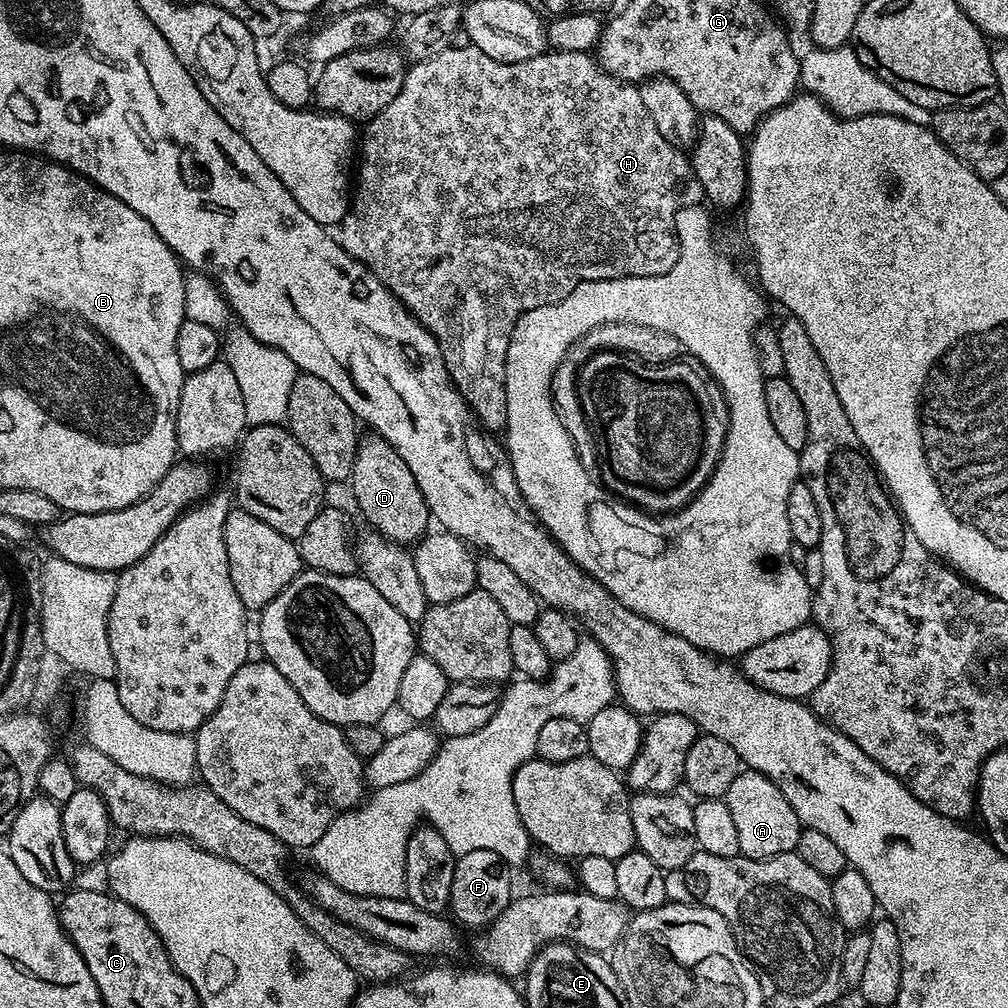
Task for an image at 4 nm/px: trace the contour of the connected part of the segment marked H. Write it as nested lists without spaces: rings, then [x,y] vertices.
[[[449,46],[446,50],[442,50],[442,54],[434,54],[434,58],[415,61],[404,73],[402,90],[398,90],[398,98],[394,98],[394,102],[390,102],[390,106],[386,106],[386,110],[382,110],[382,114],[378,114],[374,119],[367,121],[365,128],[368,129],[365,132],[363,129],[362,139],[358,144],[360,181],[357,184],[355,181],[354,195],[351,197],[348,213],[344,215],[343,222],[338,225],[340,245],[358,262],[366,265],[378,279],[382,280],[385,286],[416,315],[418,322],[422,322],[422,326],[430,329],[442,350],[444,365],[450,374],[452,383],[456,385],[457,390],[462,394],[462,398],[471,408],[473,416],[488,430],[503,429],[506,425],[506,390],[504,389],[504,383],[506,382],[506,350],[510,346],[512,331],[521,314],[534,310],[538,306],[546,306],[566,298],[566,294],[570,294],[570,290],[574,290],[574,286],[578,286],[581,280],[609,280],[610,278],[622,278],[623,276],[657,276],[659,272],[667,272],[669,267],[675,264],[677,258],[680,257],[680,243],[676,237],[678,210],[685,204],[694,204],[705,199],[704,187],[702,182],[698,182],[698,178],[694,174],[691,159],[681,149],[675,148],[670,142],[666,142],[666,138],[662,136],[658,126],[654,126],[654,118],[650,118],[650,110],[646,110],[646,106],[642,102],[639,87],[635,83],[611,76],[602,67],[595,55],[587,52],[546,50],[541,56],[507,64],[506,62],[498,62],[494,58],[486,58],[486,54],[482,54],[482,50],[477,48],[456,49]]]

